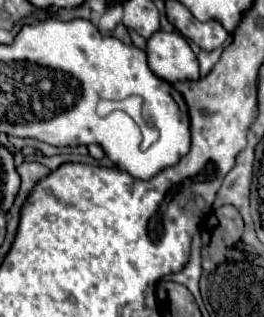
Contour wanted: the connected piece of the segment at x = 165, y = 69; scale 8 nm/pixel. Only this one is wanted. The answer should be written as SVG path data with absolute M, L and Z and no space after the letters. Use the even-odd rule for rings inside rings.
M156 32L148 38L146 54L150 70L170 84L200 78L198 58L178 32Z

